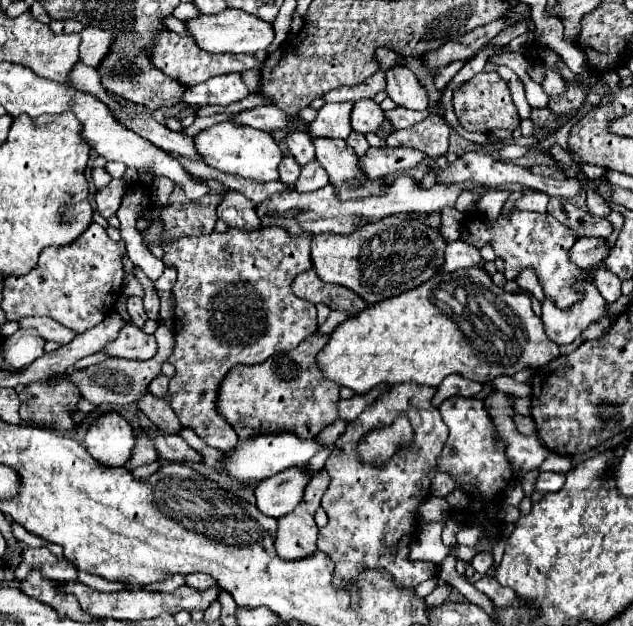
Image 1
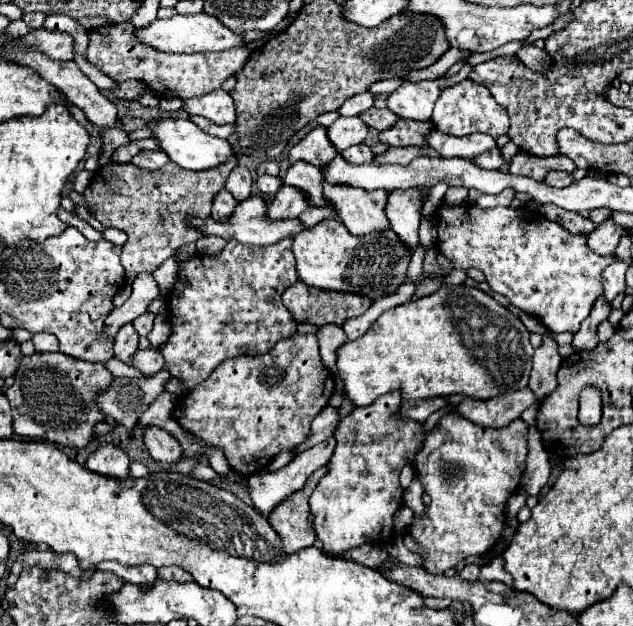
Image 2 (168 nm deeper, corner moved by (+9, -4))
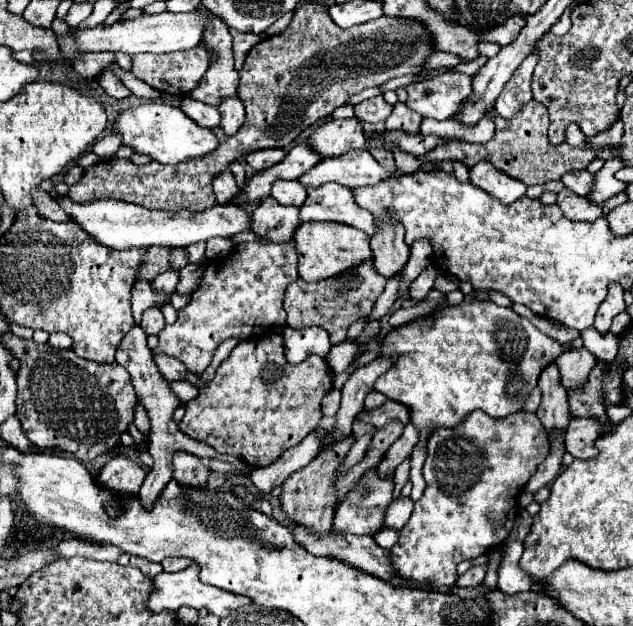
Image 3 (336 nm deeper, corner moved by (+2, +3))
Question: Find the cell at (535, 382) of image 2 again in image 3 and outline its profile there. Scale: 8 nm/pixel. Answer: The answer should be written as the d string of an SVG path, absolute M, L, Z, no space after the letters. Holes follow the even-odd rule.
M556 364L544 368L538 380L538 388L542 390L542 402L536 410L538 420L542 422L548 434L552 432L566 432L570 420L570 406L564 386L560 384L560 372Z

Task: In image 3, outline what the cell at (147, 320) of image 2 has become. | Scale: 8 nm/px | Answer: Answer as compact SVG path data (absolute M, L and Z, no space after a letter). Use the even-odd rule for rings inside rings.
M148 308L142 316L142 322L140 322L140 328L146 332L146 334L158 334L162 328L166 326L164 322L164 316L160 312L160 308Z

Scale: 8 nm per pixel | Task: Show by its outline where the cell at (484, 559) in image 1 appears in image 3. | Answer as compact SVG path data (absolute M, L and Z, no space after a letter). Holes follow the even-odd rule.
M474 566L474 568L470 568L468 572L464 572L462 576L458 576L458 580L456 580L458 588L480 586L482 580L484 580L484 576L486 576L486 568L488 568L488 566Z

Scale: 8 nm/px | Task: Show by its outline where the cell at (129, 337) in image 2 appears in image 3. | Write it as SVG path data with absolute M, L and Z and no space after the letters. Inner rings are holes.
M134 326L128 336L124 336L124 340L120 342L118 346L118 352L116 352L116 362L122 364L130 376L132 376L132 384L134 384L134 390L136 390L136 396L140 400L140 406L146 410L148 418L150 418L150 424L152 424L152 430L150 430L150 446L148 446L148 452L152 454L154 458L154 466L148 470L144 482L142 482L142 488L140 488L140 494L138 494L138 500L140 504L146 508L146 510L152 510L154 502L160 498L162 490L166 488L166 484L170 482L172 478L172 456L176 450L184 450L184 452L190 452L190 454L196 454L200 458L216 458L216 460L223 460L231 463L243 474L247 472L247 466L238 458L230 455L218 454L214 452L214 448L208 448L208 444L200 444L198 440L188 440L188 436L184 436L184 432L180 432L180 428L176 426L176 422L172 420L172 414L174 410L180 406L180 400L178 396L170 390L168 382L160 376L156 364L154 364L154 358L152 358L152 352L150 348L146 346L146 334L142 328Z

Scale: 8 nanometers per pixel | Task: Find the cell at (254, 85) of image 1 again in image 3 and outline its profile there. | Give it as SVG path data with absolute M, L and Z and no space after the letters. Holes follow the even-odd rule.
M230 30L232 38L234 38L234 60L236 60L236 70L242 68L244 64L244 58L246 54L250 52L250 48L254 44L260 42L260 36L254 36L254 34L242 34L238 30Z

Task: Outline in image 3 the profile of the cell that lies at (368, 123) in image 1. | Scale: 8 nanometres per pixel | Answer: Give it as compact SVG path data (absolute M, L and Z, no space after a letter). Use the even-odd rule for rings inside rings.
M354 118L330 120L330 122L318 126L310 134L308 144L318 156L332 158L332 156L342 156L348 150L364 148L366 136L364 136L362 124L356 122Z

